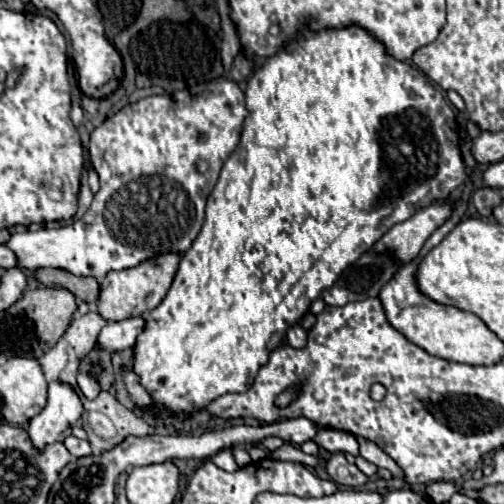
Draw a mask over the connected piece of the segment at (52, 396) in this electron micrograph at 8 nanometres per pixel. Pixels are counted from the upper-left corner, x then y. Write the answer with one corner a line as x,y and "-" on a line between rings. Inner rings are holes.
49,383
49,397
45,409
29,421
27,433
37,451
43,451
49,443
61,441
71,435
71,427
83,413
81,399
65,383

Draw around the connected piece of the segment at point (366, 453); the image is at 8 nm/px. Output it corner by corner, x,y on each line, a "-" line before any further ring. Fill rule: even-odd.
357,437
357,441
359,441
359,447
361,447
361,455
363,455
363,459
375,463
377,467
385,467
385,469
389,469
389,471
393,473
393,477
403,479
403,471
399,471
399,465
397,465
389,455
385,455
375,443
371,443
371,441
367,441
367,439
361,439
361,437

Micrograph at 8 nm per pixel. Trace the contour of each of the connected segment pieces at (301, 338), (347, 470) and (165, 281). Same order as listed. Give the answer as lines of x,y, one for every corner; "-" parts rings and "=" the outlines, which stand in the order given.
297,323
293,325
289,331
287,331
287,343
291,347
303,347
305,345
305,339
307,339
307,331
=
333,453
327,459
325,471
333,483
345,487
361,487
367,481
367,475
363,475
355,465
351,465
343,453
=
163,253
163,255
151,257
143,263
139,263
137,267
123,269
123,271
111,271
101,283
97,311
107,321
121,321
121,319
143,315
147,311
155,309
163,301
163,297
167,295
173,279
175,279
179,261
181,261
181,253

